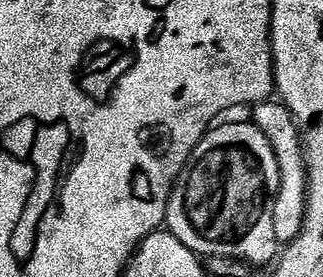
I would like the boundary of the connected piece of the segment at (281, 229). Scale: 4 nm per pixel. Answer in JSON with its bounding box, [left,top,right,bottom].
[253,99,307,243]

